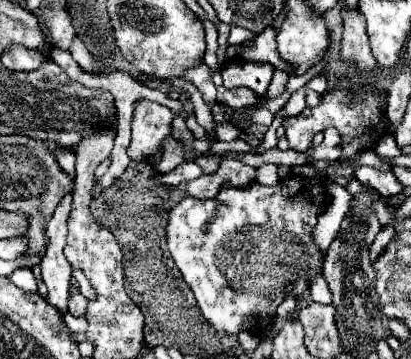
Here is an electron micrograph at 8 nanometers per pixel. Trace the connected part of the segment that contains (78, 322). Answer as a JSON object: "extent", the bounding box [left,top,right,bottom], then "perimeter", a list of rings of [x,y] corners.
{"extent":[64,313,88,333],"perimeter":[[[66,313],[66,315],[64,315],[64,319],[66,319],[66,325],[68,325],[68,329],[70,329],[72,333],[86,331],[86,327],[88,327],[86,317],[72,317],[70,313]]]}

